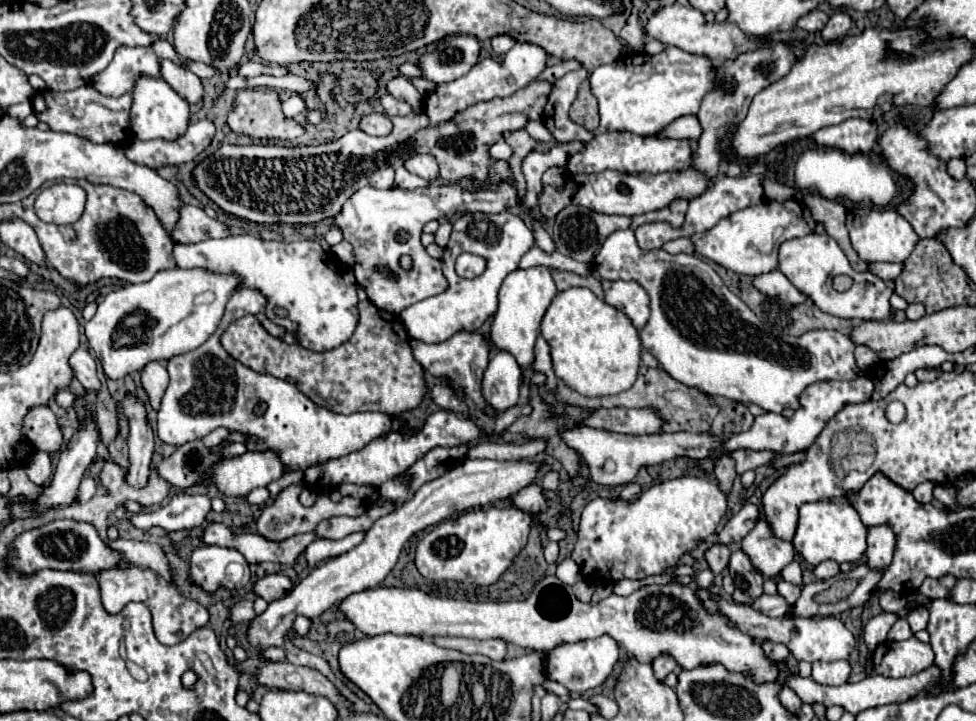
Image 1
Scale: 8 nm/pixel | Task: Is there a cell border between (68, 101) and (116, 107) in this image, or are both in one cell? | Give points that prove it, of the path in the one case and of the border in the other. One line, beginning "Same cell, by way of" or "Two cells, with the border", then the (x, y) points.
Same cell, by way of (70, 98), (83, 94)

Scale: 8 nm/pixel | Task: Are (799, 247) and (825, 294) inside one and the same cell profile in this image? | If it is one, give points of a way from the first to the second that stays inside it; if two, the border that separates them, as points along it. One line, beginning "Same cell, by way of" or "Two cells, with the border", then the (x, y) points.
Same cell, by way of (810, 265), (821, 296)

